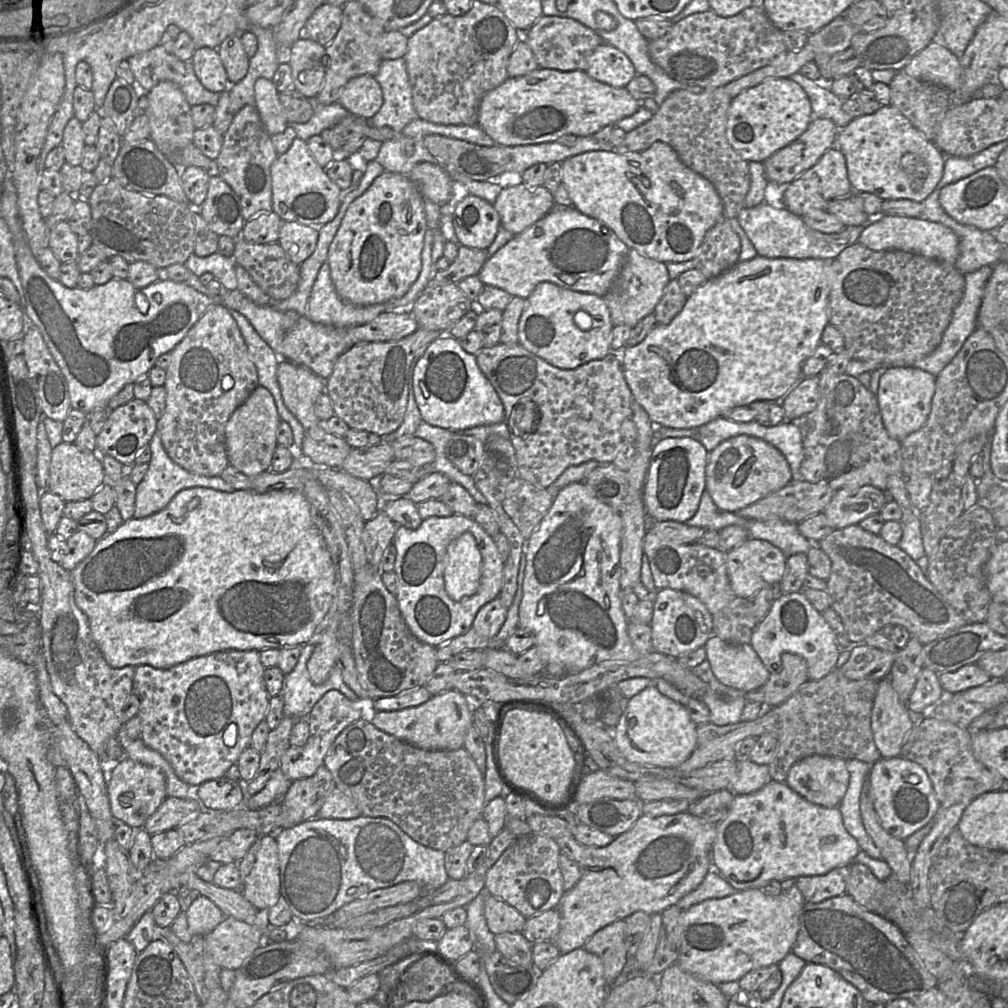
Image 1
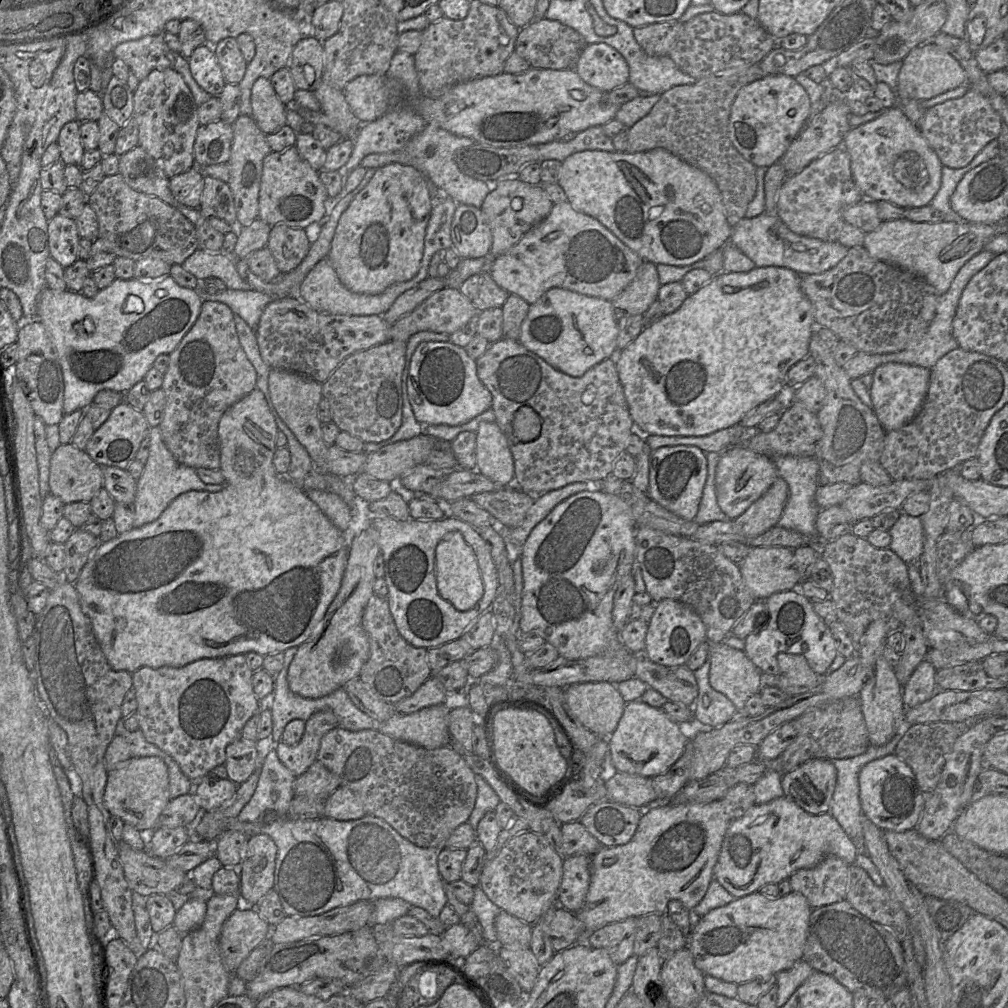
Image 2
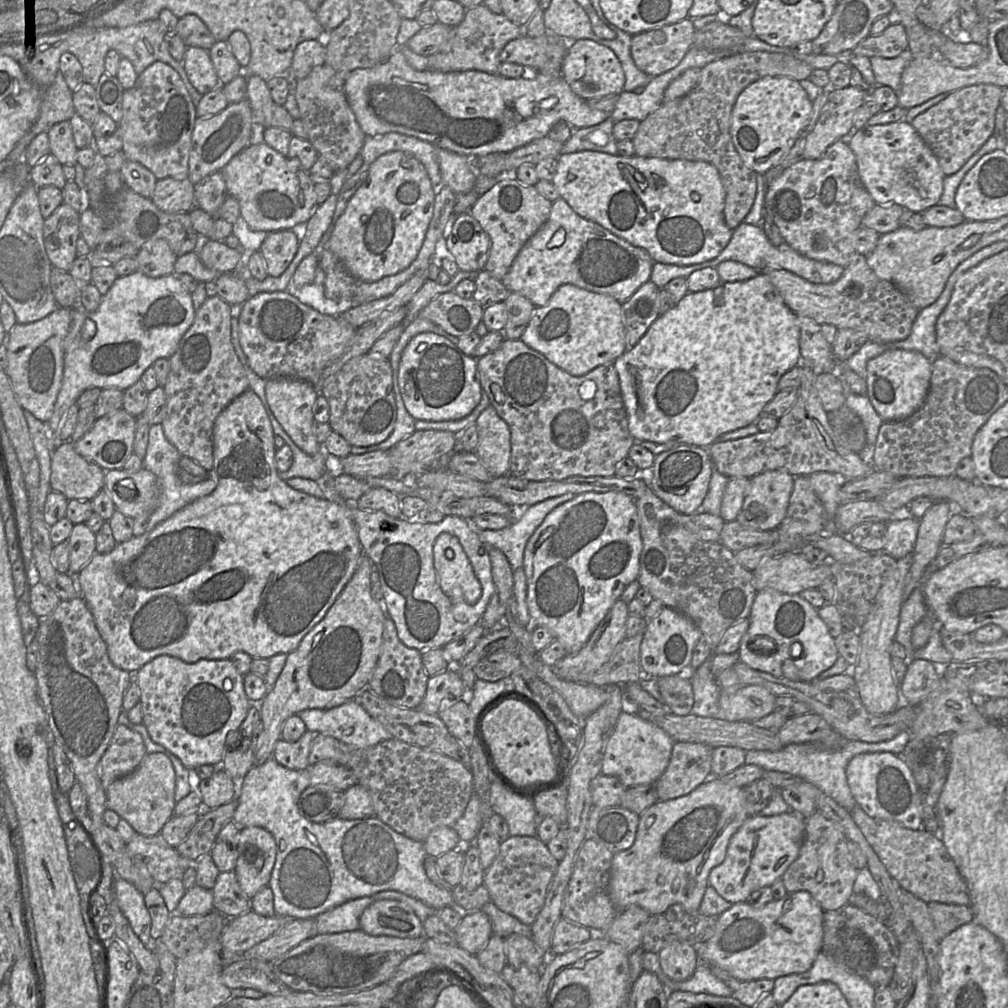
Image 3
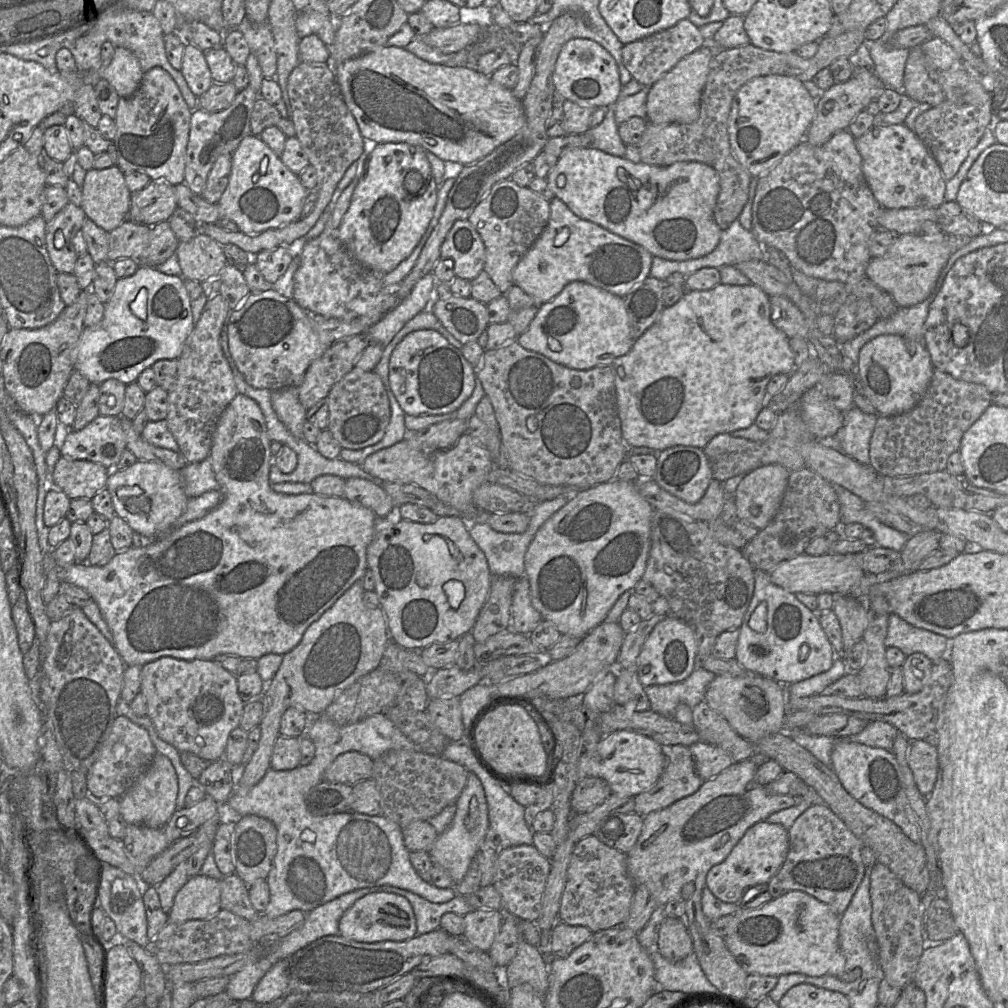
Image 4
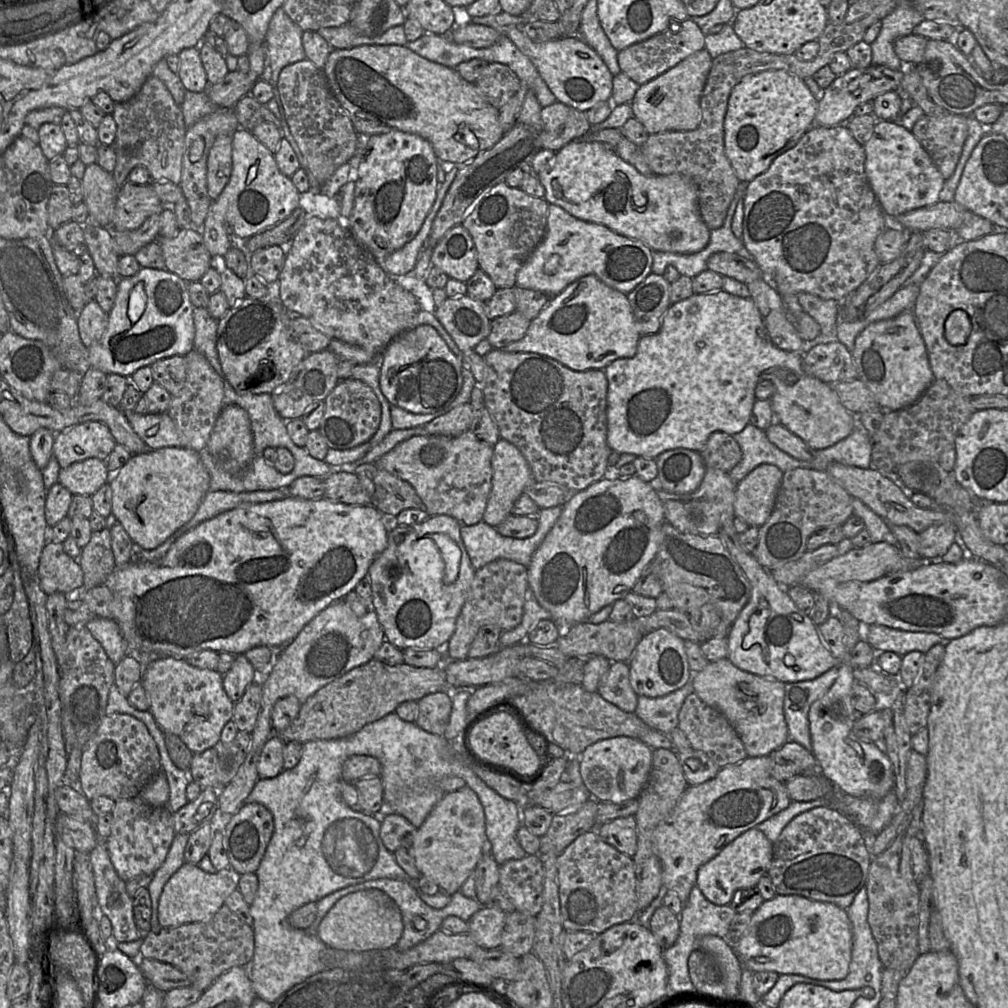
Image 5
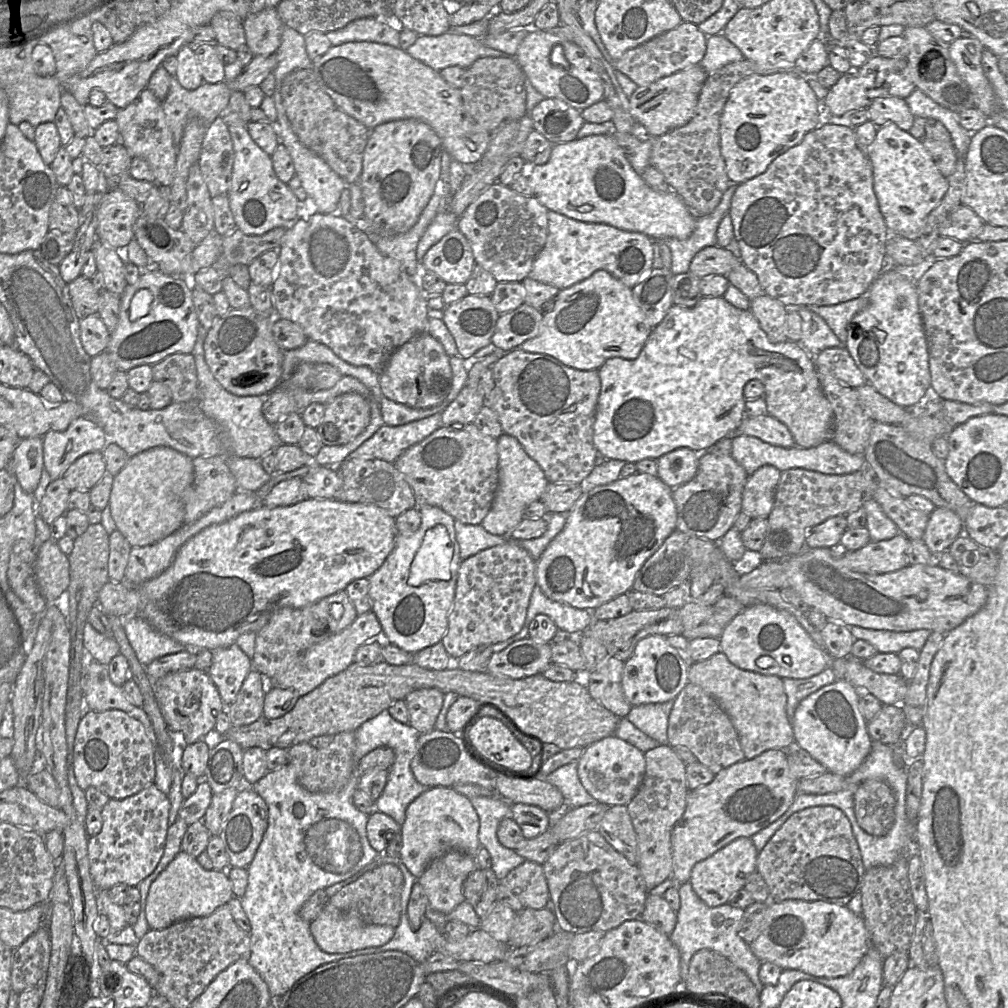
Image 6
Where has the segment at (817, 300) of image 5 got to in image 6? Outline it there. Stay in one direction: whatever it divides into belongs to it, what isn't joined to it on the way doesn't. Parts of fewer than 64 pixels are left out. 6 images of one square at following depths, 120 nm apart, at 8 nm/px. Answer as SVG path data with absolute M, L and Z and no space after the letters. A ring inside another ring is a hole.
M800 307L799 314L802 318L802 338L799 342L811 357L831 347L842 347L843 344L832 331L826 321L807 308Z

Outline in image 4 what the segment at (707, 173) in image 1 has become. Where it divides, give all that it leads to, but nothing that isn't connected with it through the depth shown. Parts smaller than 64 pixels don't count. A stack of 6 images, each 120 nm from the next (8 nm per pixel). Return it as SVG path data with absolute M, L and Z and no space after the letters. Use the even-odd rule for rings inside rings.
M854 29L836 37L824 36L818 41L818 50L811 58L800 57L796 52L767 51L752 44L731 49L717 49L709 65L697 120L690 124L647 122L642 139L637 145L641 162L652 166L669 166L677 162L700 162L714 168L720 180L714 219L722 230L726 230L734 220L739 219L749 198L749 186L753 178L735 158L730 145L729 116L738 89L755 77L772 74L790 76L801 82L811 80L836 59L848 58L852 55L865 42L865 31Z

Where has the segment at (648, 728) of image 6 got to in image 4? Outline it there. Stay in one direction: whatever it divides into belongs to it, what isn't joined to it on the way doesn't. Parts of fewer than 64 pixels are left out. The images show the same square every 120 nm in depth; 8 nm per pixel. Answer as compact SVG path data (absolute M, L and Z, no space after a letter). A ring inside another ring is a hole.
M697 666L684 680L666 685L643 686L650 702L650 710L663 716L672 716L675 708L684 703L691 709L704 701L708 685L715 674Z

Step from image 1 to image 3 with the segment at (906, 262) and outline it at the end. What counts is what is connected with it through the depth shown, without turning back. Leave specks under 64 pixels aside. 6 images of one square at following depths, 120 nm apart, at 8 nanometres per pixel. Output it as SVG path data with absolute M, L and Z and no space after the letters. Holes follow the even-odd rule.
M855 253L842 276L834 283L812 283L786 269L761 270L769 277L785 304L797 315L812 318L818 324L832 324L838 329L851 328L864 331L870 341L890 343L905 340L911 333L919 313L909 298L892 282L879 278L867 264L867 256Z

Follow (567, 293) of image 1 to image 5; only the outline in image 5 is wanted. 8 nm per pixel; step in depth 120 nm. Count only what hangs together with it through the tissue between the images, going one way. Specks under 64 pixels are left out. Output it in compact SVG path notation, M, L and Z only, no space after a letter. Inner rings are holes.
M586 275L568 285L558 295L550 297L548 304L531 321L525 336L503 349L508 352L538 353L575 371L604 370L616 359L635 356L640 338L627 295L609 287L595 275Z

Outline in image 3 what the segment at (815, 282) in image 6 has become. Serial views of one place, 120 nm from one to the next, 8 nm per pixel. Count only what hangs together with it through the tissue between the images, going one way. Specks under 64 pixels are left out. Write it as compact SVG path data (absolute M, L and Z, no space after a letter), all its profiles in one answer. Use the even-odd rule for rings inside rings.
M839 139L828 147L821 158L801 158L767 186L764 213L769 214L791 248L818 261L847 267L855 253L854 234L862 226L862 219L876 202L864 186L855 153L846 139Z

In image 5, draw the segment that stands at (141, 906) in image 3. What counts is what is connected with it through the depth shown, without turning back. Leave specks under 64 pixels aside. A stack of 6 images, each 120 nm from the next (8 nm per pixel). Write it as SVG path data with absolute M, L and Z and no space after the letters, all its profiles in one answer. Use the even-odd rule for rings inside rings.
M100 840L96 847L89 853L92 872L94 877L95 891L98 901L98 913L105 915L112 925L112 937L119 942L116 949L132 959L140 957L140 946L143 939L141 938L134 920L133 898L126 891L126 882L116 873L105 844L106 840Z

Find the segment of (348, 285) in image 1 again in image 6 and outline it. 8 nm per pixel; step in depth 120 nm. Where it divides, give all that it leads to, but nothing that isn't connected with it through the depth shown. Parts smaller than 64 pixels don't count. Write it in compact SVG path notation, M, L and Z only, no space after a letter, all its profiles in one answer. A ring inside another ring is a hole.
M403 119L403 120L395 120L395 121L390 121L390 122L386 122L383 124L380 124L378 126L376 126L373 129L370 129L370 135L369 135L369 139L366 145L366 149L364 152L364 159L363 159L363 170L362 170L362 174L359 178L359 185L361 187L362 190L362 194L363 194L363 199L364 199L364 215L363 218L361 219L361 221L355 221L356 223L360 223L360 227L361 229L366 232L366 234L371 238L382 238L382 237L392 237L392 236L396 236L402 233L405 233L407 231L409 231L419 220L420 215L422 214L422 212L424 211L425 207L427 206L427 204L429 203L432 195L435 193L435 191L438 189L438 181L439 178L441 176L441 158L442 158L442 151L443 151L443 147L442 147L442 142L439 138L439 136L436 134L436 132L426 123L416 120L416 119Z

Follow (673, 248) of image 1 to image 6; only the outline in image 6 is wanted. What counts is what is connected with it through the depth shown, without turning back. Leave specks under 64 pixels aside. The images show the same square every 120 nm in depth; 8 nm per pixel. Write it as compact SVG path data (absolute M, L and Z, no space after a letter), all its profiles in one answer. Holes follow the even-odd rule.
M589 135L566 143L554 144L549 160L526 171L533 196L548 210L588 222L605 223L618 229L639 232L651 239L687 239L694 232L697 217L674 190L666 192L651 188L632 167L623 149L610 135Z

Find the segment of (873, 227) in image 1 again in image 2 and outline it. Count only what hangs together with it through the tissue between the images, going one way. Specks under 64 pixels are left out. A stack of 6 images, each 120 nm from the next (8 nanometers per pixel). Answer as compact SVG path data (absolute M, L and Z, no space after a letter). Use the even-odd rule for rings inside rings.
M900 218L883 221L876 230L866 233L863 246L873 258L919 275L934 288L937 295L942 295L948 290L961 267L982 251L999 231L1004 231L1004 224L966 221L919 223Z

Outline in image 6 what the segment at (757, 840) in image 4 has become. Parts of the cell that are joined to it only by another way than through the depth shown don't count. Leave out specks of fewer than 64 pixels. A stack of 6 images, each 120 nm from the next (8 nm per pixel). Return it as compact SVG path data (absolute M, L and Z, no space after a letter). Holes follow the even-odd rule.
M739 837L710 857L696 863L689 882L698 897L709 907L717 907L729 902L731 897L744 888L750 874L756 871L758 851L750 837Z

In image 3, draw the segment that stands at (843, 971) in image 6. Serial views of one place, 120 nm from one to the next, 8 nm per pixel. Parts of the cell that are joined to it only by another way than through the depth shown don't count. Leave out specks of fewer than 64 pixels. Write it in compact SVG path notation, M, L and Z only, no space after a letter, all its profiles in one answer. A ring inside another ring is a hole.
M807 891L787 893L763 907L734 903L717 917L714 935L697 946L699 960L726 970L737 980L773 979L803 973L813 965L823 943L824 910Z

